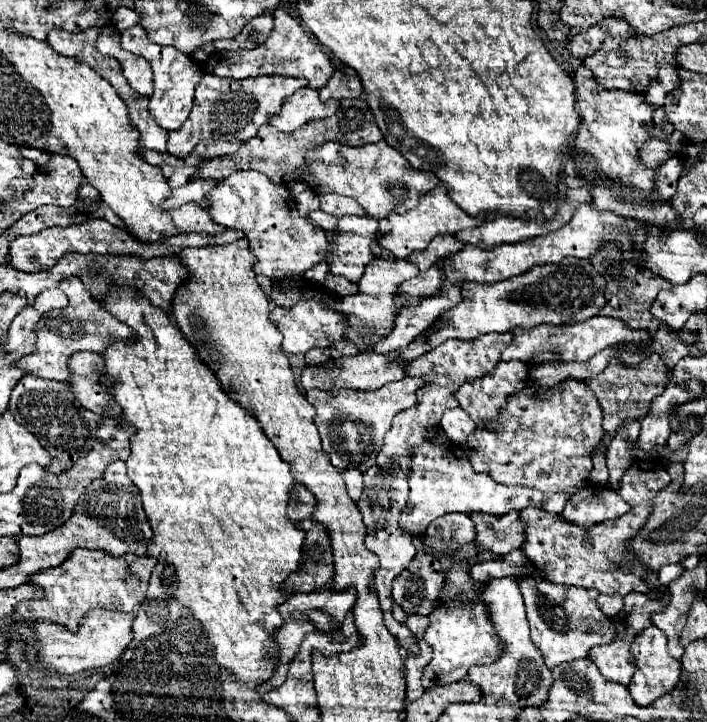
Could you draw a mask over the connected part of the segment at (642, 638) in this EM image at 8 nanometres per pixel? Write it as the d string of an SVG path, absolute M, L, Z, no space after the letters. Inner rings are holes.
M650 626L646 630L642 630L632 646L630 646L630 652L634 656L634 664L636 664L636 672L632 676L632 682L628 684L630 688L630 694L634 698L636 704L640 706L650 706L654 700L658 700L660 696L664 696L666 692L670 692L676 684L678 684L678 678L680 678L680 662L674 660L670 654L668 654L668 648L666 648L666 636L664 632L660 632L656 626Z

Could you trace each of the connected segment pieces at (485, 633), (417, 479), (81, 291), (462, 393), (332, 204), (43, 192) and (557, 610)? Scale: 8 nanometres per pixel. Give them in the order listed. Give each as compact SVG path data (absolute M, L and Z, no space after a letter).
M476 596L470 604L442 604L432 612L432 626L426 630L424 640L434 648L432 662L424 668L424 688L436 684L452 684L462 680L476 664L492 664L504 650L504 642L492 628L486 604Z
M432 442L420 444L420 448L412 450L408 482L410 482L410 498L400 516L400 526L406 532L416 534L416 536L420 536L432 520L436 520L444 514L450 514L450 512L508 514L510 510L538 506L538 508L544 508L546 512L560 514L568 500L566 494L558 494L558 498L546 498L546 494L542 492L542 506L540 506L540 490L508 488L504 484L498 484L492 480L490 474L474 472L468 458L462 456L462 450L458 446L432 444Z
M68 278L60 282L60 288L66 292L70 304L62 310L50 310L44 320L36 328L36 352L32 356L24 356L20 360L20 368L34 376L42 376L48 380L64 382L68 380L68 356L80 350L88 352L104 352L112 340L132 340L132 328L128 328L124 322L116 320L110 312L106 312L100 304L92 300L92 296L86 292L80 278Z
M518 360L500 362L494 374L462 384L456 390L456 400L470 414L476 424L496 420L508 396L520 392L529 384L528 366Z
M322 194L322 210L340 218L344 214L356 214L356 216L364 216L364 208L360 208L360 204L356 204L356 200L346 198L346 196L338 196L338 194Z
M52 154L50 162L36 170L36 186L26 194L32 200L32 210L38 206L72 206L78 198L78 190L88 184L70 156Z
M520 578L518 584L526 602L532 642L540 648L550 670L562 662L588 658L588 652L594 646L610 644L616 638L614 622L608 620L608 616L604 616L596 604L596 598L600 596L596 590L554 584L540 578Z

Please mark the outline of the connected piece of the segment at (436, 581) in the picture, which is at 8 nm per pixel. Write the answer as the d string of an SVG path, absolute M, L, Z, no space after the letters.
M418 552L408 564L408 568L394 580L392 596L394 602L402 606L406 614L428 616L428 612L440 604L440 588L444 588L444 570L440 560L430 552Z

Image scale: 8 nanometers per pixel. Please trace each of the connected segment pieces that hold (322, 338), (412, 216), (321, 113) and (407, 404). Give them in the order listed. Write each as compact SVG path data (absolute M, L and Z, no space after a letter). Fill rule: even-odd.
M304 300L294 304L292 308L283 308L274 306L270 312L270 320L278 326L280 334L284 336L282 342L282 350L286 354L298 354L298 352L308 352L310 348L316 346L332 346L338 344L342 340L342 332L348 326L348 320L344 320L342 314L324 308L320 302L316 300Z
M442 184L436 186L432 192L424 194L418 208L406 212L406 214L396 214L396 212L392 212L392 214L388 216L388 220L390 220L390 224L392 224L392 232L386 234L386 236L380 240L380 244L382 244L382 248L390 250L396 258L406 258L406 256L410 256L412 252L422 252L424 248L428 248L428 244L430 244L430 240L432 240L434 236L454 234L454 232L458 232L458 230L462 230L462 228L470 228L470 226L468 226L468 214L464 214L464 212L460 210L460 206L454 204L454 202L448 198L448 190L446 190Z
M300 88L282 104L280 114L270 116L268 124L278 128L280 132L294 132L310 120L322 120L332 116L338 110L338 106L338 100L320 102L316 90Z
M404 378L398 382L390 382L380 390L372 392L356 392L356 390L342 390L342 392L306 392L306 400L316 408L314 424L318 426L322 446L330 454L332 464L338 470L356 468L366 472L370 466L376 464L376 456L384 444L384 434L392 426L392 418L396 412L408 410L416 406L416 390L424 386L422 378Z

